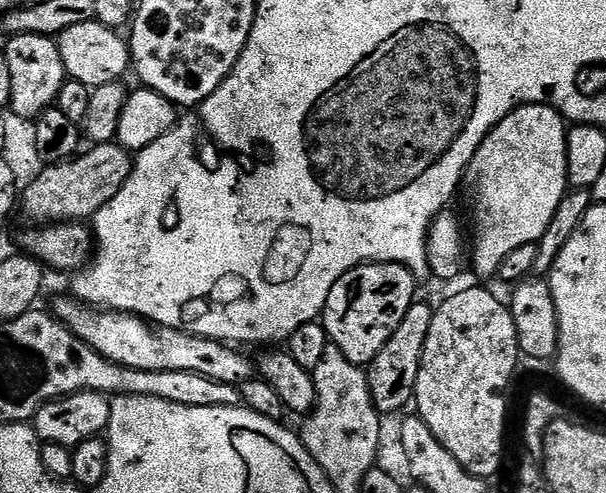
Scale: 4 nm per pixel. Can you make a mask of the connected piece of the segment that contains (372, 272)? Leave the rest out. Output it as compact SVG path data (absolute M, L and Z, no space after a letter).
M360 264L342 274L342 278L334 282L322 313L331 347L350 362L361 366L371 364L412 308L417 299L416 284L417 276L401 264Z

